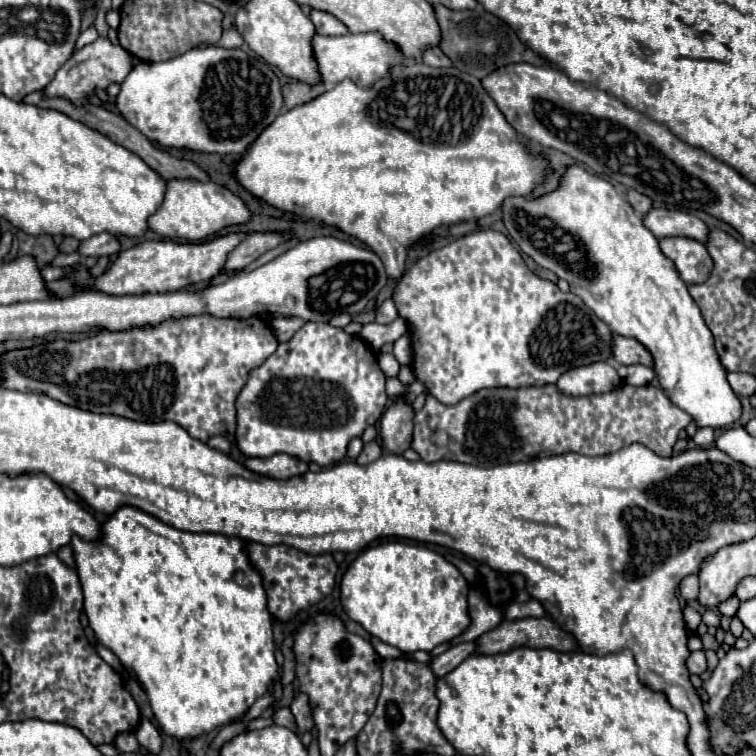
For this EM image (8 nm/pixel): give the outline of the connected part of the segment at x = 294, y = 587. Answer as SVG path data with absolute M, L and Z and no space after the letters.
M248 543L248 551L250 551L252 565L262 573L264 587L268 593L268 609L280 621L292 619L300 609L306 609L318 603L322 597L330 595L334 589L338 565L330 553L308 555L288 545L266 547L262 543Z

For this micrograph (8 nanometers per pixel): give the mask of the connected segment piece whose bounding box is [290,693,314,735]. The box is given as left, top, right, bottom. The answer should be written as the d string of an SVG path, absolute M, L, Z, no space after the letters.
M296 695L296 699L292 701L290 705L292 709L292 715L296 719L296 725L298 725L298 733L302 735L304 731L310 731L312 729L312 715L310 715L310 709L308 709L308 697L306 695Z

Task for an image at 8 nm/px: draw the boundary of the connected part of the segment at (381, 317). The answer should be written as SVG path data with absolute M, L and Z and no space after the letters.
M386 299L376 311L376 323L392 323L396 317L398 317L398 311L392 299Z

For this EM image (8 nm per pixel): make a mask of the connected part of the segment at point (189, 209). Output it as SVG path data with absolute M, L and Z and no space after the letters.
M170 179L166 181L166 195L156 213L150 215L148 227L170 239L186 239L186 241L202 241L212 233L218 233L220 229L228 225L240 225L250 219L250 211L242 203L240 197L236 197L226 187L212 183L212 181L196 181L196 179Z

